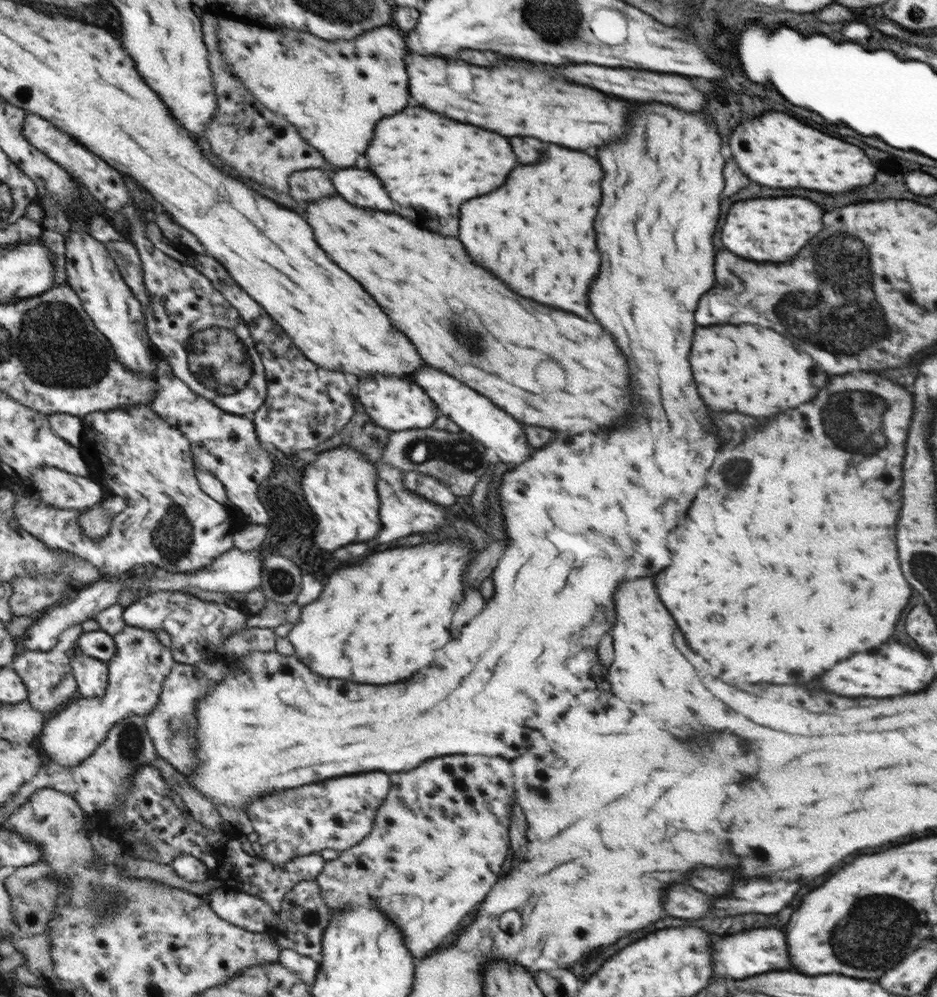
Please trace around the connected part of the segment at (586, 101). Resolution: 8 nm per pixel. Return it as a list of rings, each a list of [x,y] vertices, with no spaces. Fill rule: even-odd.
[[[410,54],[410,96],[424,108],[430,108],[432,112],[442,112],[444,116],[450,116],[454,120],[462,120],[468,124],[478,124],[480,128],[498,132],[502,136],[534,136],[542,142],[562,144],[566,148],[602,148],[610,140],[618,140],[620,136],[626,136],[626,110],[630,116],[630,108],[634,104],[626,100],[620,100],[616,96],[610,96],[594,90],[584,84],[570,82],[566,78],[556,78],[548,72],[546,66],[536,64],[518,64],[508,62],[508,66],[492,66],[492,68],[480,68],[474,64],[454,58],[440,58],[440,56],[420,56]]]

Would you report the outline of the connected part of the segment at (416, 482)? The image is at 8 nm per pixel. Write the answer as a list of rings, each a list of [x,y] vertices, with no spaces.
[[[406,472],[404,474],[406,489],[420,494],[420,497],[426,498],[432,504],[439,506],[451,506],[456,500],[456,495],[446,487],[446,484],[440,482],[437,478],[420,474],[419,472]]]

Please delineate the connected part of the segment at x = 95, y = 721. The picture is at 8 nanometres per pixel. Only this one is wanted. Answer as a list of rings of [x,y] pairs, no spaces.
[[[128,625],[115,635],[118,654],[109,661],[111,685],[109,691],[100,697],[79,696],[64,710],[48,717],[46,732],[42,734],[42,748],[48,761],[75,767],[89,759],[101,744],[109,738],[110,731],[117,724],[139,714],[148,717],[160,704],[165,682],[179,663],[173,647],[164,646],[155,630]]]

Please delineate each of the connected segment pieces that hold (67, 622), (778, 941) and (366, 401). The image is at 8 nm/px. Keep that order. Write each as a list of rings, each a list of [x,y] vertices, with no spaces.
[[[124,580],[98,581],[80,591],[76,591],[75,599],[72,602],[68,605],[57,605],[50,608],[26,631],[26,634],[20,640],[22,651],[48,652],[54,650],[58,646],[64,630],[68,630],[74,624],[82,625],[87,620],[96,618],[99,612],[118,604],[120,590],[124,590],[126,587],[128,588],[128,582],[124,582]]]
[[[756,928],[750,932],[728,936],[726,940],[718,942],[718,974],[726,974],[736,980],[742,980],[772,970],[786,970],[786,966],[792,968],[792,962],[790,962],[790,952],[786,960],[786,936],[782,930]]]
[[[372,376],[370,380],[360,380],[358,384],[360,404],[366,408],[365,412],[374,420],[374,423],[394,432],[433,428],[439,416],[442,415],[441,411],[425,389],[418,386],[418,383],[414,384],[412,380],[412,378],[400,380],[400,378],[386,378],[386,376]]]

